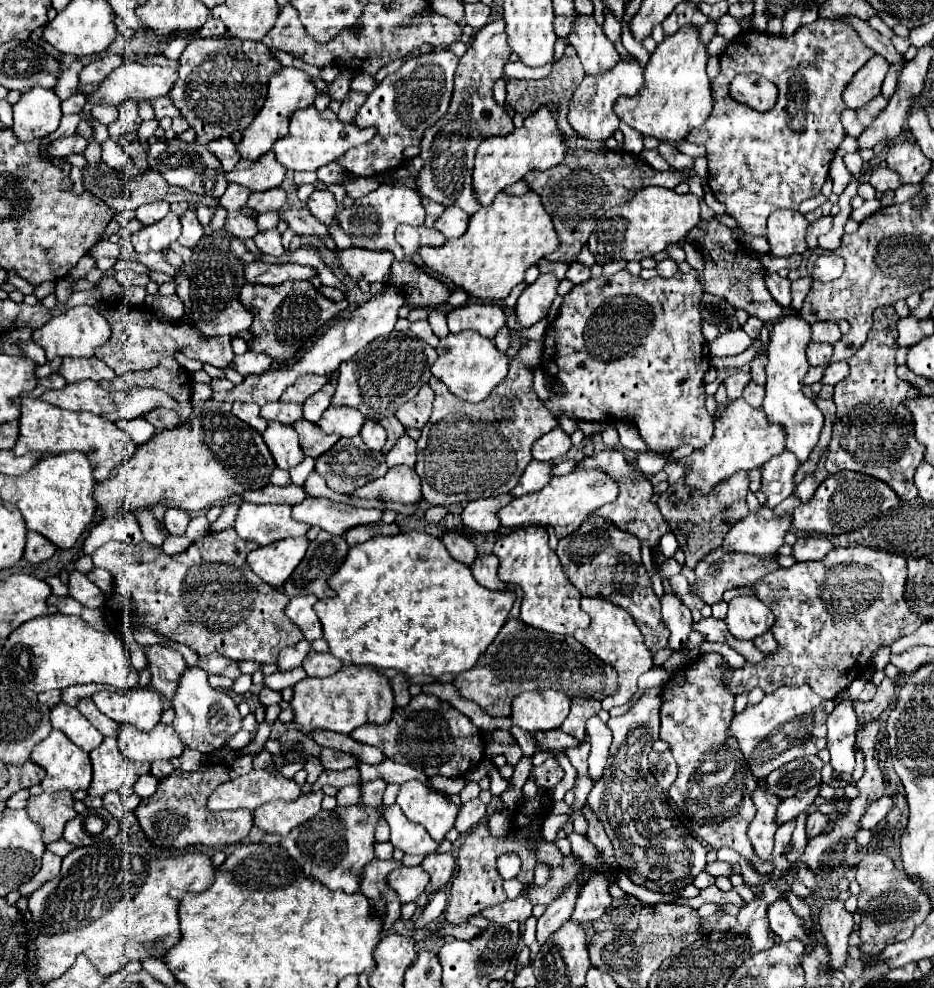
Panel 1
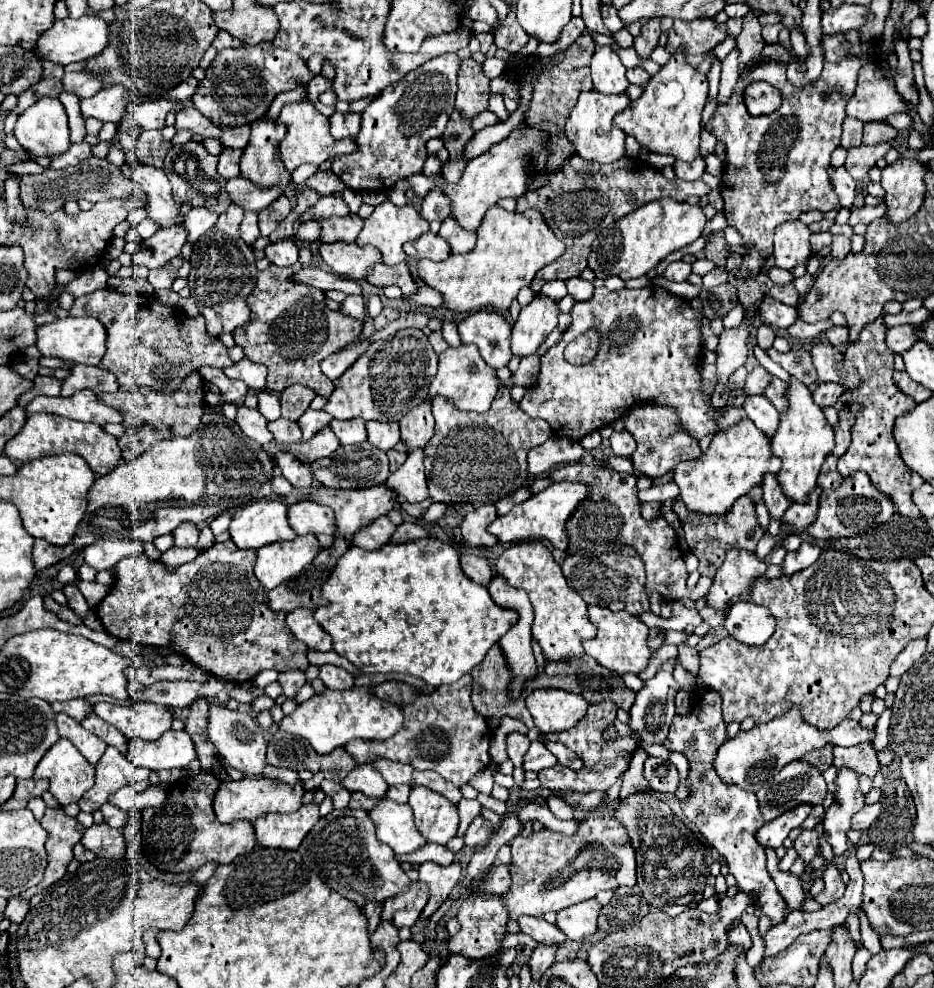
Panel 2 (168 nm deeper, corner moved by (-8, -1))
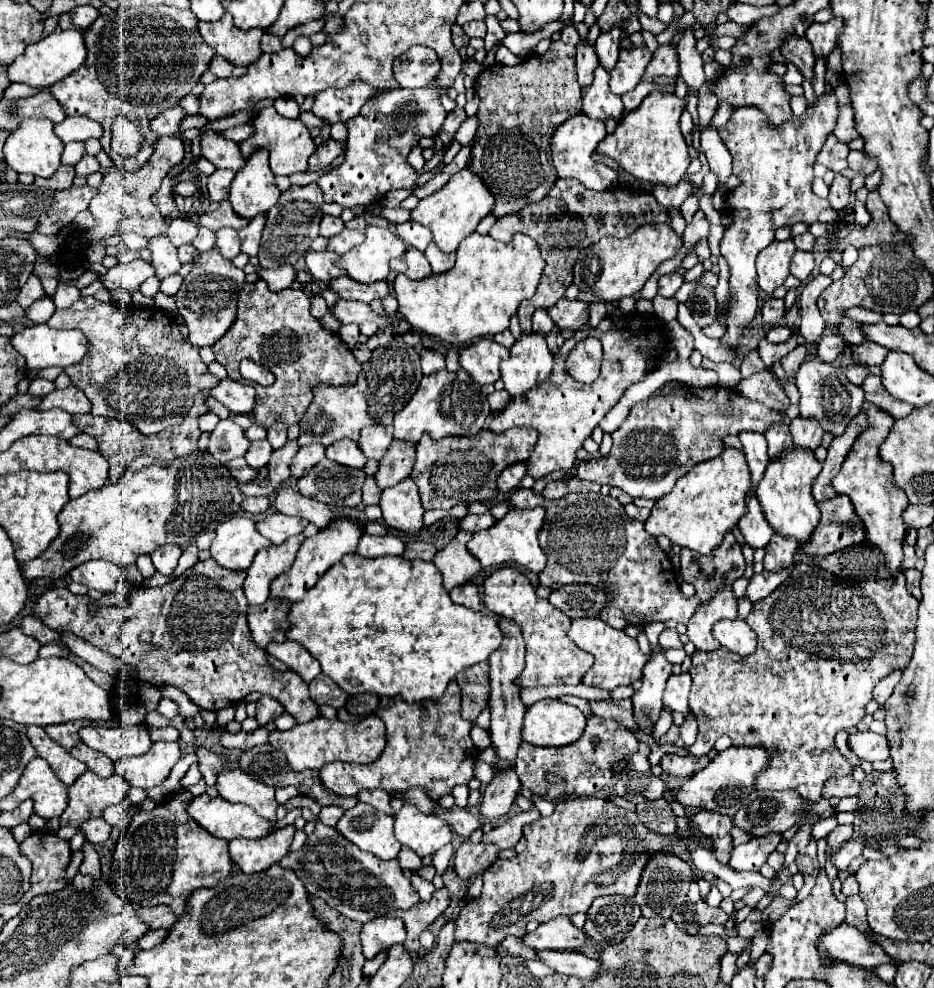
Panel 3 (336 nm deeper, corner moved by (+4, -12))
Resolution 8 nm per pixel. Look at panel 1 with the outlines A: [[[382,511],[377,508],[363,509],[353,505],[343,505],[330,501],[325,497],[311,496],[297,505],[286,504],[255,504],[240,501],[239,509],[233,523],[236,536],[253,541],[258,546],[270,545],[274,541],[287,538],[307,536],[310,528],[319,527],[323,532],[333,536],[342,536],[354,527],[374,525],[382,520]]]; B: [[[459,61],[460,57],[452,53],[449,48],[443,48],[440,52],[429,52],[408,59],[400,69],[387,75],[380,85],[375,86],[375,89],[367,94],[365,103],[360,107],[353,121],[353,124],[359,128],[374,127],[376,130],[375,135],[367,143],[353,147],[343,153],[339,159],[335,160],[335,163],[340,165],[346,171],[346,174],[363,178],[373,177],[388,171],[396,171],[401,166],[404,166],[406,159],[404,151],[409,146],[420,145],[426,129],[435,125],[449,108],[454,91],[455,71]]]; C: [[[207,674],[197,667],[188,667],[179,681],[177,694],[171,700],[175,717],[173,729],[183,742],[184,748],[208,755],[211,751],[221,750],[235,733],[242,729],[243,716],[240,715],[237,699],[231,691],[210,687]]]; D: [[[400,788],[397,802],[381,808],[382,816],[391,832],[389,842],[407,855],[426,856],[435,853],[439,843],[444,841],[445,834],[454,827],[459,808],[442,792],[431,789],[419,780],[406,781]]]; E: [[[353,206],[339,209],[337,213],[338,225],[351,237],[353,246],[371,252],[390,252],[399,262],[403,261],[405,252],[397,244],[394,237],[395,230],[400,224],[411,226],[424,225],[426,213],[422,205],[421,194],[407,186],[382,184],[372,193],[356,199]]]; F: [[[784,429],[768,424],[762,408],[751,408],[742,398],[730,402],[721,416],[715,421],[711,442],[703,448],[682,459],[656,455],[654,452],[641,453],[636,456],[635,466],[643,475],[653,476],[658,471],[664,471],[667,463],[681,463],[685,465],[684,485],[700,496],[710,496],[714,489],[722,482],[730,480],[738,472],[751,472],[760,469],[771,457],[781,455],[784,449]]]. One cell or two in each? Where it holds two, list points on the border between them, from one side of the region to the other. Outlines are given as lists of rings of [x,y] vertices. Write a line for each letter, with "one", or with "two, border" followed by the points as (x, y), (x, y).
A: two, border (292, 506), (290, 516), (300, 523), (304, 523), (309, 528)
B: one
C: one
D: two, border (397, 802), (402, 812), (410, 820), (420, 824), (438, 843)
E: one
F: one

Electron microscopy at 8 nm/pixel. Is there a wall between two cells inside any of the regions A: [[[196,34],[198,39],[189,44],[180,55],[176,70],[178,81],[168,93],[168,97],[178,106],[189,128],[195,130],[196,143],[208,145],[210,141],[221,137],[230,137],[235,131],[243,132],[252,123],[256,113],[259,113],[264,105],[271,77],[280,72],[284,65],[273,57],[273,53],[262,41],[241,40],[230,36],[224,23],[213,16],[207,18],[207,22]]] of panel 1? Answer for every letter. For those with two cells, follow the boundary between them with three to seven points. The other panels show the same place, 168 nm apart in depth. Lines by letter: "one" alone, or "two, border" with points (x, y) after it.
A: two, border (228, 35), (213, 36), (198, 38)

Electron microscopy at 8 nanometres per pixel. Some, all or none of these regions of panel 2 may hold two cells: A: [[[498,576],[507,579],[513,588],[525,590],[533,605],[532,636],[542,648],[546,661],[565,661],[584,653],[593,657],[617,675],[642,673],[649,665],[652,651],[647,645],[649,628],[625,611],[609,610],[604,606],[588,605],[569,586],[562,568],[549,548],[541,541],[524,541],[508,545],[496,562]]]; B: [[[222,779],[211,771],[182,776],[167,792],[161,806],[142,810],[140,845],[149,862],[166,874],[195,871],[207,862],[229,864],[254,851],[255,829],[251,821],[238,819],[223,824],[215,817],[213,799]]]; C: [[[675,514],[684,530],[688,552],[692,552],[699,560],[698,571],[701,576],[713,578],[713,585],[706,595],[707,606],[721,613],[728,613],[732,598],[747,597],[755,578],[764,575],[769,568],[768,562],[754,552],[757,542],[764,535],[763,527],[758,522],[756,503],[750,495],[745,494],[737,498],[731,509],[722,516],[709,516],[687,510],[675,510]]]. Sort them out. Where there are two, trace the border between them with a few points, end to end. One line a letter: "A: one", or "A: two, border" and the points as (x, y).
A: two, border (588, 605), (588, 619), (595, 627), (596, 633), (582, 643), (584, 652)
B: one
C: two, border (753, 551), (732, 546), (725, 552), (724, 558), (713, 577)

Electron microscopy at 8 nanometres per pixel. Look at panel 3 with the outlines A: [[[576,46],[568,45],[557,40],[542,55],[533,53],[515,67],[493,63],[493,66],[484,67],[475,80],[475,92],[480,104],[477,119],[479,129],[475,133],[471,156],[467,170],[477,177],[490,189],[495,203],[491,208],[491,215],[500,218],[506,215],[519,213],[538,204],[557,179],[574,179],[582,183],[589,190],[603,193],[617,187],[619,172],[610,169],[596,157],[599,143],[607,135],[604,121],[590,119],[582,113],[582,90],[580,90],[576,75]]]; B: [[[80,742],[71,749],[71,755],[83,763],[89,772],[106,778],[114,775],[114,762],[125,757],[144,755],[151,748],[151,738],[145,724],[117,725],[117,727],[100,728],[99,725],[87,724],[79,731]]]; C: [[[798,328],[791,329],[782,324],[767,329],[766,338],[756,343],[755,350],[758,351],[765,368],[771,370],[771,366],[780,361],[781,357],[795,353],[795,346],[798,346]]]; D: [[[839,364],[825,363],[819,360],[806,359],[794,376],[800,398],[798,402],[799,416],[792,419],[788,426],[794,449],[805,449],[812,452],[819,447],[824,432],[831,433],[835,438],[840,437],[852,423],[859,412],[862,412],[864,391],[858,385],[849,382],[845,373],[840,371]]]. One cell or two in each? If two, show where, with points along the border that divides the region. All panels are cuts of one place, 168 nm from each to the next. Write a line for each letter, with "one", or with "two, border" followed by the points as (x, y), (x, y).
A: two, border (581, 113), (579, 112), (568, 117), (554, 131), (550, 138), (551, 160), (558, 177)
B: two, border (80, 742), (102, 752), (113, 762)
C: two, border (792, 329), (790, 336), (782, 342), (773, 343), (766, 337)
D: two, border (799, 416), (814, 418), (824, 431)

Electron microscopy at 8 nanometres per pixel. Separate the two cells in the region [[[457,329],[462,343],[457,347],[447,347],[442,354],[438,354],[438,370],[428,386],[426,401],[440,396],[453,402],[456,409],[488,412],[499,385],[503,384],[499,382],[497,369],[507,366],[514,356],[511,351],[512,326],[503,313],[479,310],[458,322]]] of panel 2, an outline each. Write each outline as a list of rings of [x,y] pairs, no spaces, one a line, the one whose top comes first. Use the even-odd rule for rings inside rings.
[[[488,310],[470,313],[458,322],[457,329],[462,343],[477,345],[484,362],[495,369],[507,366],[514,356],[511,351],[512,326],[503,313]]]
[[[460,343],[457,347],[447,347],[438,354],[438,370],[428,386],[426,401],[432,401],[433,397],[444,397],[455,404],[456,409],[476,413],[488,412],[497,395],[499,382],[497,369],[484,362],[477,345]]]

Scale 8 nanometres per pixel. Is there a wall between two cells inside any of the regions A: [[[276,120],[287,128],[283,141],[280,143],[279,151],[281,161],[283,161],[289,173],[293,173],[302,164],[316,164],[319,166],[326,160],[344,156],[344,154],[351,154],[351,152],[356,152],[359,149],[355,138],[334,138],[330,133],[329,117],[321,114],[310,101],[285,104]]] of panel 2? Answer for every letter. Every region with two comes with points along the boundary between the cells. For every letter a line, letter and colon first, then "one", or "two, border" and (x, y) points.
A: one

